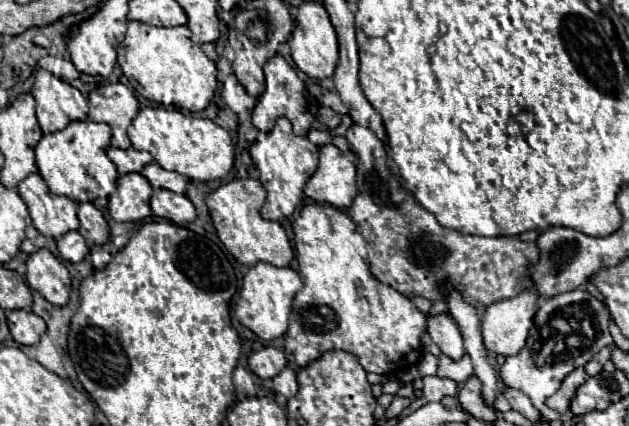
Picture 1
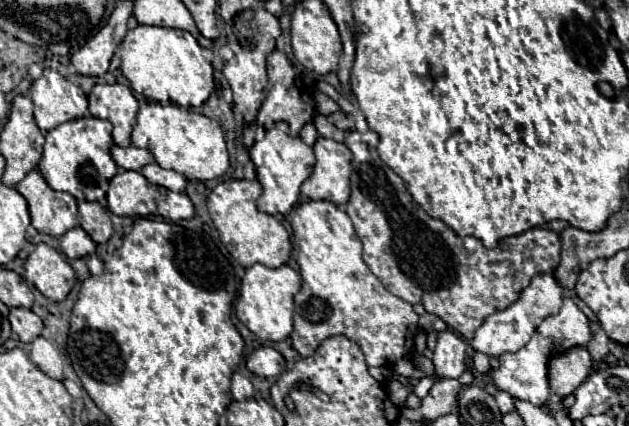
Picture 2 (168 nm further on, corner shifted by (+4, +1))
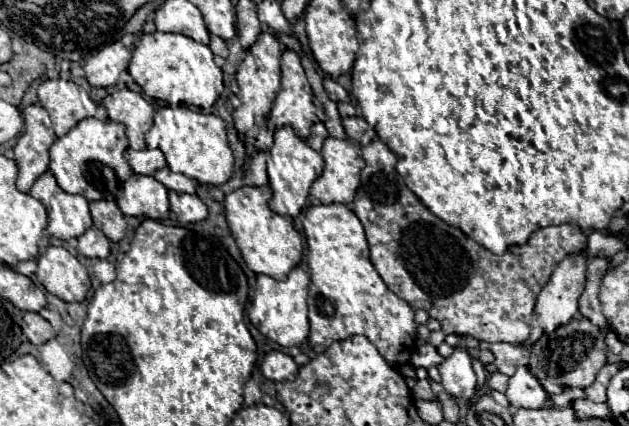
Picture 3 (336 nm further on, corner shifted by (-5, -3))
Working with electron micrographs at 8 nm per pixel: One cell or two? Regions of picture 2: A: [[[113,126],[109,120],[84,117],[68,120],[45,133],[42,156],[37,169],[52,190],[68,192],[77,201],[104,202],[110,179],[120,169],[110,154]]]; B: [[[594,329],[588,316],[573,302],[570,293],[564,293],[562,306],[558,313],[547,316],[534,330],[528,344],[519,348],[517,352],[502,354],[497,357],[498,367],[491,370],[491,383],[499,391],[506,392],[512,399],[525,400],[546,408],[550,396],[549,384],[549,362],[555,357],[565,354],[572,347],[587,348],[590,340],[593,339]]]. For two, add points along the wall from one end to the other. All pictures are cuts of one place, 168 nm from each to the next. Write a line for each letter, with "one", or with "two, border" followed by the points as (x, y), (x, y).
A: one
B: one

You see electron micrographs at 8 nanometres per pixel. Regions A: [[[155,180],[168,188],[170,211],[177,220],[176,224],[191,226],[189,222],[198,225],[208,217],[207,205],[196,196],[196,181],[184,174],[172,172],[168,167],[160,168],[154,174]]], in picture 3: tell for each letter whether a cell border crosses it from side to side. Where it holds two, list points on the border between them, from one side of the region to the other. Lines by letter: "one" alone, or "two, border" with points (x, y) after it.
A: two, border (168, 191), (174, 190), (195, 194)

